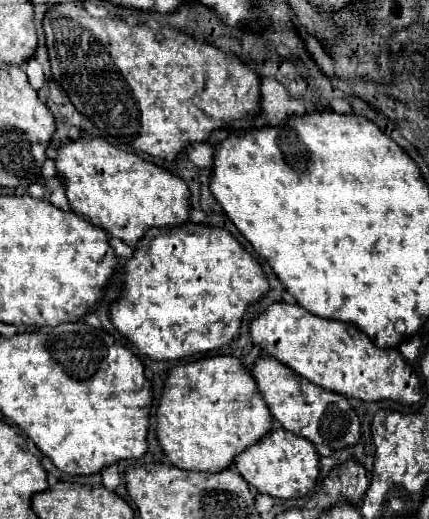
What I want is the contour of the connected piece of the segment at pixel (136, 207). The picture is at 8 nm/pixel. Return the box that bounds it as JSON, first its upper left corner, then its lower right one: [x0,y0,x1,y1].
[55,133,189,245]

